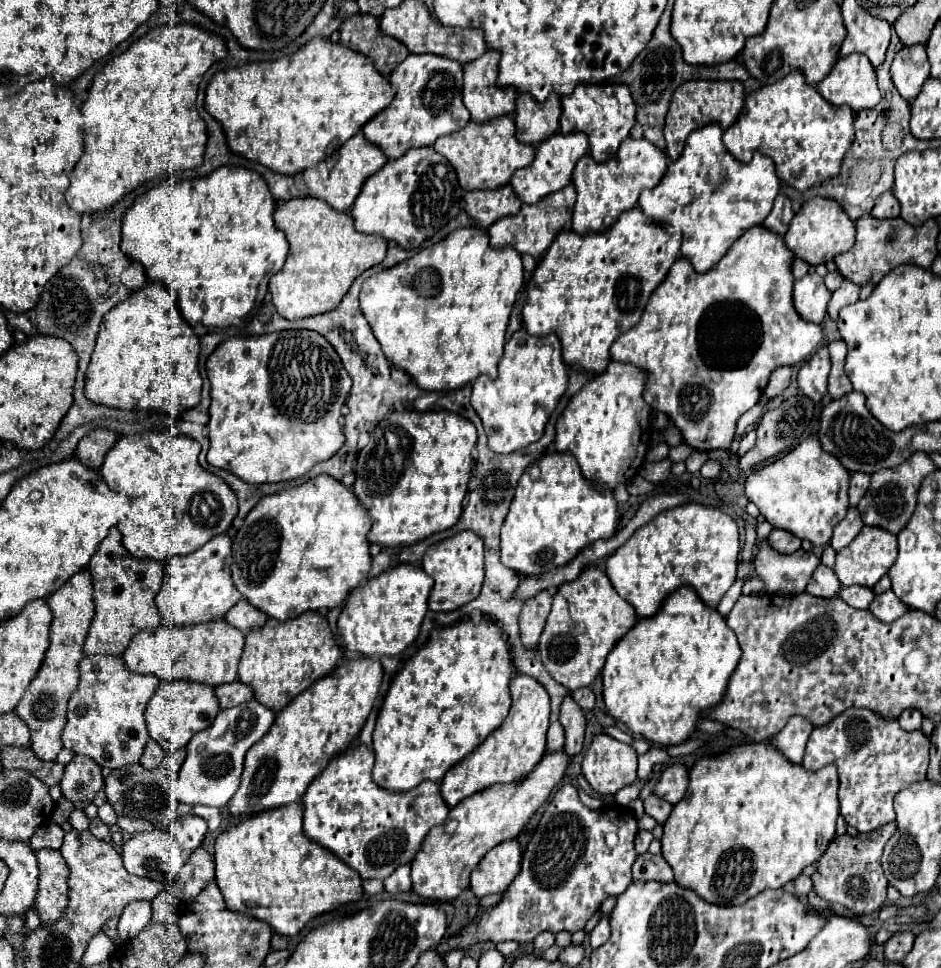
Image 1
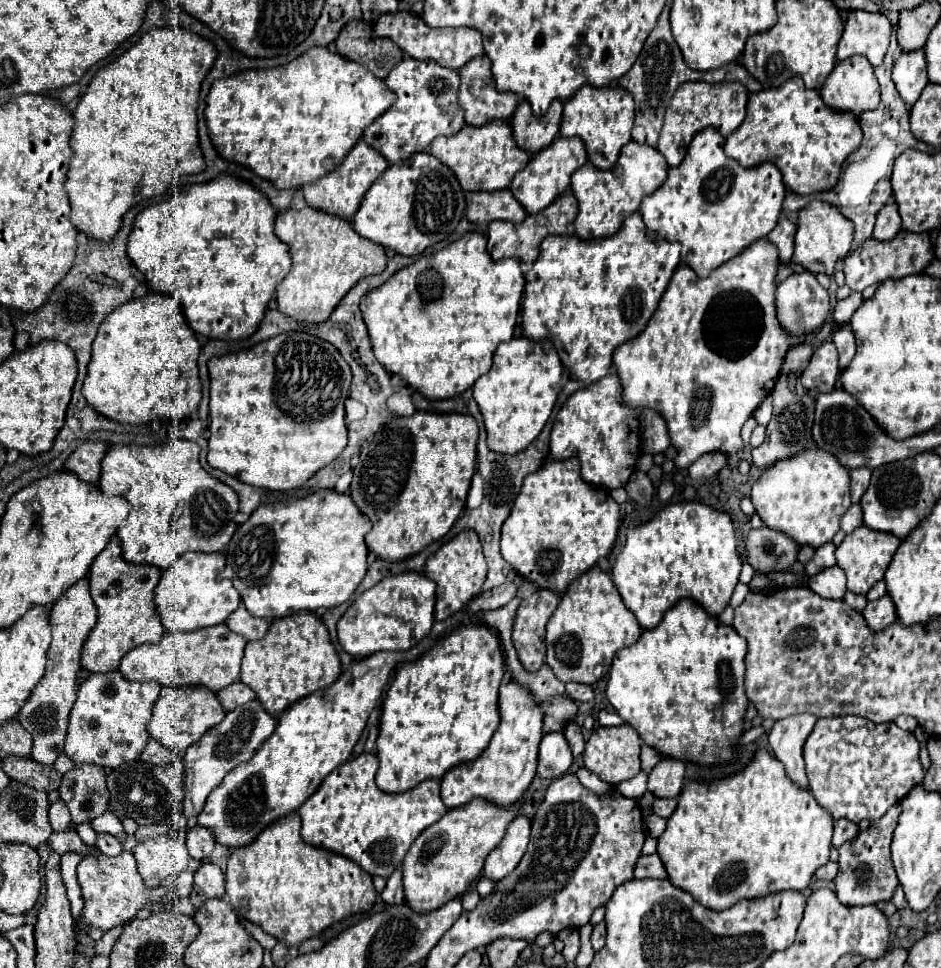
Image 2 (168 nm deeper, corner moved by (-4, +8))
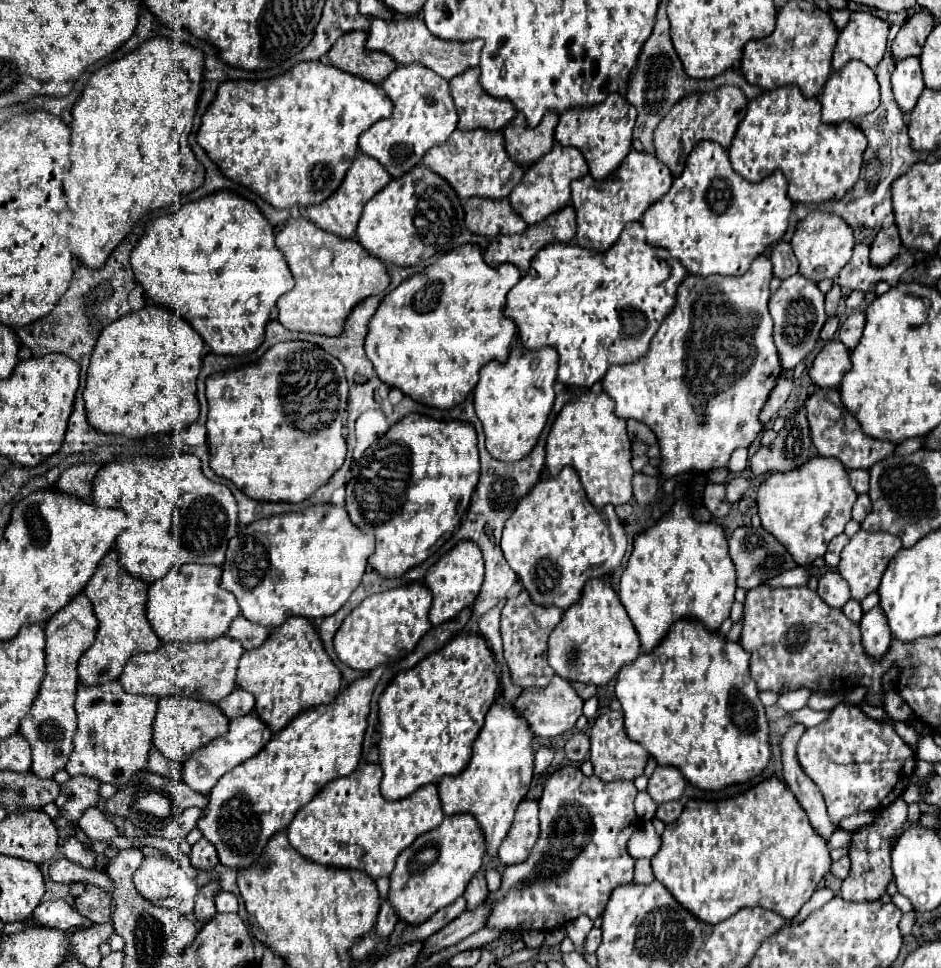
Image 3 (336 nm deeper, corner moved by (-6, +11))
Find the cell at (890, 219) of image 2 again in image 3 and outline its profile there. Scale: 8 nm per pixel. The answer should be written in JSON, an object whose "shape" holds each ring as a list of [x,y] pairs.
{"shape":[[[882,228],[878,236],[872,242],[872,252],[870,252],[870,262],[876,266],[888,266],[894,262],[894,258],[900,254],[900,238],[898,238],[898,228]]]}

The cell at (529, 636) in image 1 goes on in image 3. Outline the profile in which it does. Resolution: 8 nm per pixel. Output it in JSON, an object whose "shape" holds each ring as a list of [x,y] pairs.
{"shape":[[[520,590],[518,596],[508,598],[502,608],[502,620],[500,620],[500,634],[502,634],[502,646],[504,646],[504,658],[510,668],[510,678],[514,678],[514,684],[522,688],[530,686],[548,686],[554,670],[548,664],[548,636],[558,626],[562,618],[562,610],[554,606],[536,606],[526,590]]]}

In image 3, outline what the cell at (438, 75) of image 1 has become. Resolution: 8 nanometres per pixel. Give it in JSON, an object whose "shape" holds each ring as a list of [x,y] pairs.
{"shape":[[[422,64],[398,66],[382,84],[382,90],[392,100],[394,108],[390,118],[376,122],[360,136],[360,150],[366,156],[376,158],[392,178],[400,178],[420,164],[422,156],[432,148],[448,140],[458,124],[454,102],[448,90],[448,82]]]}

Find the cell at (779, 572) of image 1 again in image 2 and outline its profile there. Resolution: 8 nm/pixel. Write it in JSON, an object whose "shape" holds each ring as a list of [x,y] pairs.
{"shape":[[[826,543],[826,545],[818,547],[816,553],[814,553],[814,557],[804,565],[804,573],[806,575],[816,575],[818,571],[822,571],[826,567],[832,567],[836,563],[834,551],[836,551],[834,543]]]}

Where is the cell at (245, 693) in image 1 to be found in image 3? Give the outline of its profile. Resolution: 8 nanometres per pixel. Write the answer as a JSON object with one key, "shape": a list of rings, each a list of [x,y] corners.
{"shape":[[[238,688],[232,694],[228,694],[224,700],[220,700],[218,706],[232,720],[232,718],[244,716],[244,714],[250,714],[254,710],[254,696],[246,690]]]}

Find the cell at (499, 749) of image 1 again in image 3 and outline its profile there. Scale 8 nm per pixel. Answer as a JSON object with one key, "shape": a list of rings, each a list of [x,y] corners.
{"shape":[[[498,700],[486,714],[486,724],[474,740],[472,758],[464,772],[458,776],[446,776],[438,784],[444,814],[472,814],[484,832],[488,856],[498,854],[498,848],[514,822],[514,812],[530,788],[534,768],[532,742],[534,734],[530,732],[530,726],[512,706]]]}

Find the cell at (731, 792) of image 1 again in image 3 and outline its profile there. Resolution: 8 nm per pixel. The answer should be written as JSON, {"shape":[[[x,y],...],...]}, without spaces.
{"shape":[[[768,778],[736,798],[720,802],[690,800],[682,816],[666,826],[662,846],[652,858],[656,880],[670,890],[678,904],[692,910],[698,920],[712,926],[742,908],[754,906],[772,910],[782,918],[792,920],[814,894],[820,880],[830,872],[830,864],[828,844],[814,832],[806,812],[780,778]]]}

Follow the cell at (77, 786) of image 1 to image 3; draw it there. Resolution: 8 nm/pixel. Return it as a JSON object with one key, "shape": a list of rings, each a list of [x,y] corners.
{"shape":[[[74,776],[60,788],[60,796],[56,798],[56,806],[60,814],[68,822],[76,822],[82,818],[84,810],[90,806],[96,806],[100,796],[98,796],[98,780],[86,778],[86,776]]]}

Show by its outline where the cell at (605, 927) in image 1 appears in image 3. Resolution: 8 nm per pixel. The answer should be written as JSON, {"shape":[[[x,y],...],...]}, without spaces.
{"shape":[[[592,928],[592,930],[588,932],[586,940],[584,940],[584,948],[586,948],[588,952],[596,952],[596,948],[598,948],[598,944],[600,944],[600,938],[602,938],[602,930],[600,930],[600,928]]]}

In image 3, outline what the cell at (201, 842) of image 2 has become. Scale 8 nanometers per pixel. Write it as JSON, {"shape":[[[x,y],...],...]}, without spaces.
{"shape":[[[204,838],[198,840],[190,852],[190,864],[196,870],[212,870],[218,864],[218,856],[216,856],[214,846],[210,846],[210,842],[206,842]]]}

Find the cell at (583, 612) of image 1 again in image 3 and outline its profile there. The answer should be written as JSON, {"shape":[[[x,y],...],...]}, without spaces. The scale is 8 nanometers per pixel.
{"shape":[[[600,578],[586,582],[580,602],[564,612],[562,622],[550,634],[548,642],[548,662],[558,676],[594,686],[608,684],[620,668],[634,662],[640,652],[638,632],[628,618],[626,608],[618,594]]]}

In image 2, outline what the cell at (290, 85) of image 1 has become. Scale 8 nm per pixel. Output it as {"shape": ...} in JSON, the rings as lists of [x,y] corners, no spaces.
{"shape":[[[318,45],[286,65],[246,69],[214,81],[204,115],[210,139],[224,159],[254,169],[278,189],[298,189],[334,171],[364,127],[394,101],[396,93],[384,79]]]}

